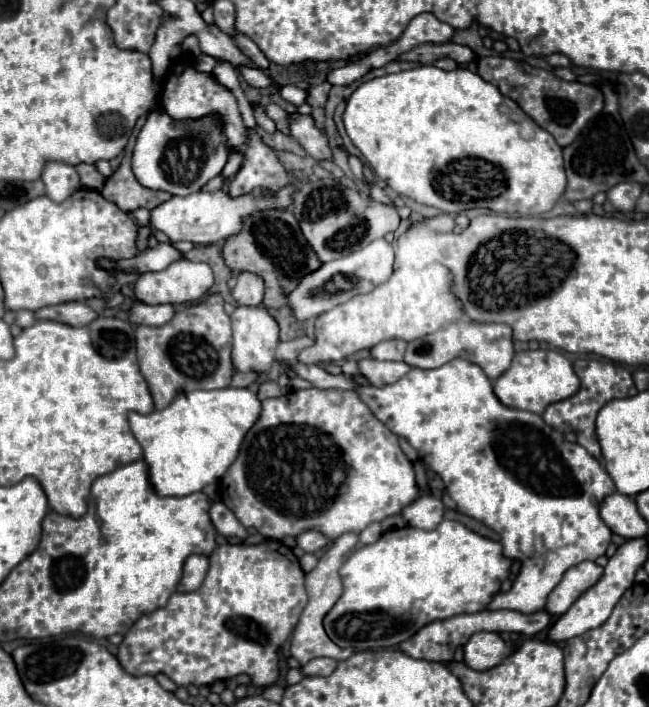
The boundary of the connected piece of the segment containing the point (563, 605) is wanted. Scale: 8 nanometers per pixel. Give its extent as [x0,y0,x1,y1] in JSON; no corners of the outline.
[545,561,603,615]

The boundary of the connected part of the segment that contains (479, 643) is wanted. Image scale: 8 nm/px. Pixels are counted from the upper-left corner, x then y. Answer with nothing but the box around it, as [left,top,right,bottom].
[465,633,505,671]

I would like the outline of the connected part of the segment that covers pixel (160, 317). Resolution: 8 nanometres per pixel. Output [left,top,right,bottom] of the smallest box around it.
[129,301,173,325]

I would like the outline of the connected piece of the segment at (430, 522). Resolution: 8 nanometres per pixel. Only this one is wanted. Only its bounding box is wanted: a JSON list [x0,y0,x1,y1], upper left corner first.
[403,495,443,529]

